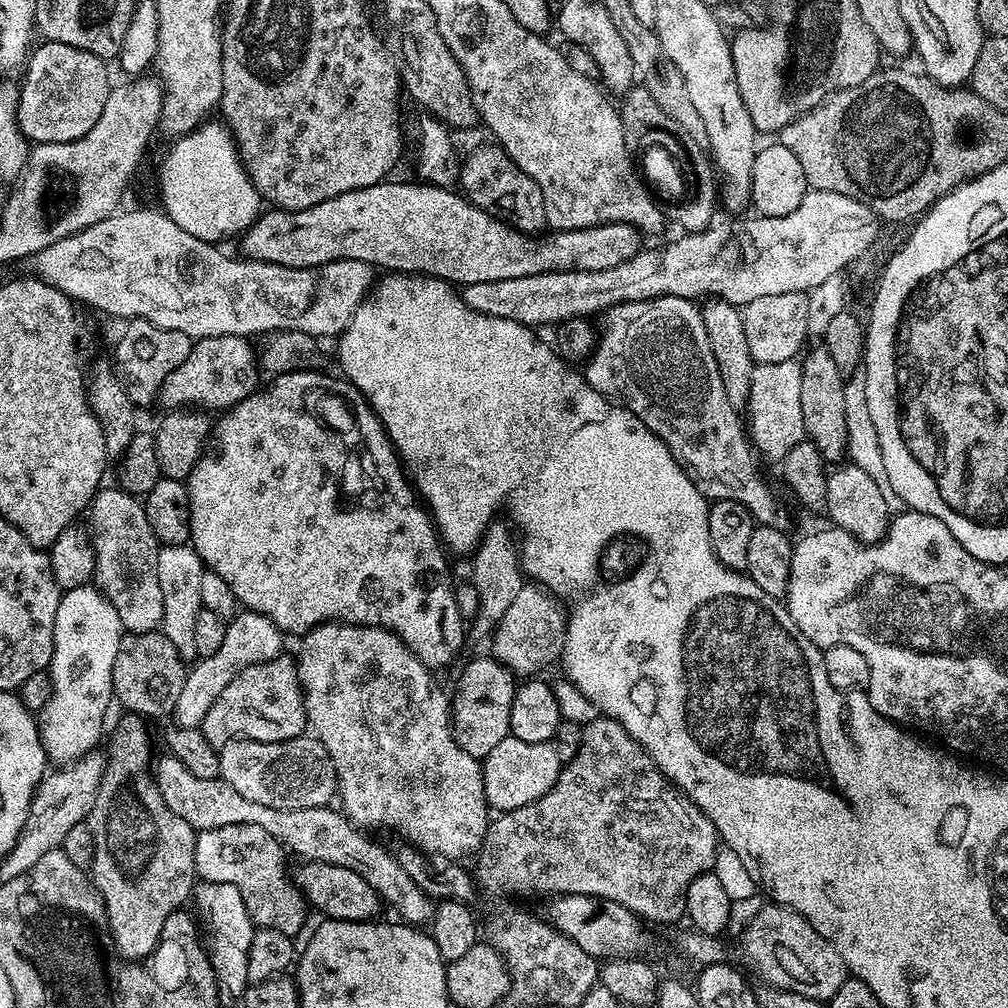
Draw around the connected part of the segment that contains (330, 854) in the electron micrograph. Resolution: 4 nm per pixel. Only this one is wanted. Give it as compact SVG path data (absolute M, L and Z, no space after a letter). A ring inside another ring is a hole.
M164 754L154 764L156 788L162 794L166 806L178 814L197 833L214 830L218 826L234 826L249 824L262 826L266 834L270 834L277 842L283 844L289 853L292 852L304 862L313 864L329 864L330 866L346 866L346 870L354 870L354 874L362 874L370 886L379 894L381 901L397 912L401 921L412 926L424 926L434 916L434 900L427 892L423 892L402 870L391 851L387 852L380 844L371 840L371 835L357 828L343 811L335 807L307 808L306 810L274 810L274 806L262 806L262 802L250 802L250 798L242 798L234 786L230 786L219 778L194 778L182 762L173 756Z

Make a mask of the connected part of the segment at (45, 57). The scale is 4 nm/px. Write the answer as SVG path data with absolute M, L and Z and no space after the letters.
M49 40L38 44L31 49L22 68L24 80L19 81L18 126L33 145L80 139L94 126L105 107L110 89L109 65L86 50L62 42Z

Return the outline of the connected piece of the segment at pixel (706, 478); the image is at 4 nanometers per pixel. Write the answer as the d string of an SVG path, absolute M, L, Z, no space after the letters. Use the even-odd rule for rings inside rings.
M659 296L653 300L615 304L607 309L607 316L608 325L601 332L599 329L592 355L586 360L588 369L582 372L588 384L606 397L618 397L619 403L635 414L653 434L662 438L664 445L709 501L737 500L750 510L757 525L768 524L771 528L788 532L788 512L768 489L756 465L758 456L750 443L745 421L741 413L730 406L730 398L726 398L726 386L722 386L722 374L718 374L718 362L714 362L710 334L706 334L700 308L681 296Z

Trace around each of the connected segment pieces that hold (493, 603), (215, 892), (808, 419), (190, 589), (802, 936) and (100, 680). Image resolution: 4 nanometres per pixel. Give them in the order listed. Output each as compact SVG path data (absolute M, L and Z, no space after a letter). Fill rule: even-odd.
M495 520L488 525L472 556L474 564L470 582L478 590L478 602L480 603L474 627L476 627L477 634L485 635L484 637L495 632L502 614L506 614L506 609L513 604L518 590L522 590L526 583L519 547L517 543L515 546L509 530L501 522Z
M200 882L194 888L195 911L204 915L204 924L208 927L206 940L210 945L212 969L216 975L218 992L221 997L239 1001L244 991L250 986L248 978L248 959L250 958L250 942L254 925L246 910L246 902L242 902L242 894L229 884L210 884ZM209 940L209 941L208 941ZM212 943L212 948L211 944Z
M816 344L801 359L801 405L805 433L822 454L825 463L839 463L847 453L845 375L822 344Z
M191 543L164 544L158 554L158 581L162 588L162 618L164 636L174 642L174 650L186 662L197 659L194 646L194 625L202 607L202 574L206 571L200 555Z
M775 902L765 903L764 908L754 918L754 922L743 925L744 956L756 967L765 985L784 988L787 992L802 994L811 1000L827 1002L849 979L850 973L844 967L838 950L806 918L802 918L793 908L785 908Z
M93 585L67 589L60 597L54 624L54 654L48 667L50 694L38 713L45 757L63 766L93 751L112 703L114 659L124 629L112 604Z

